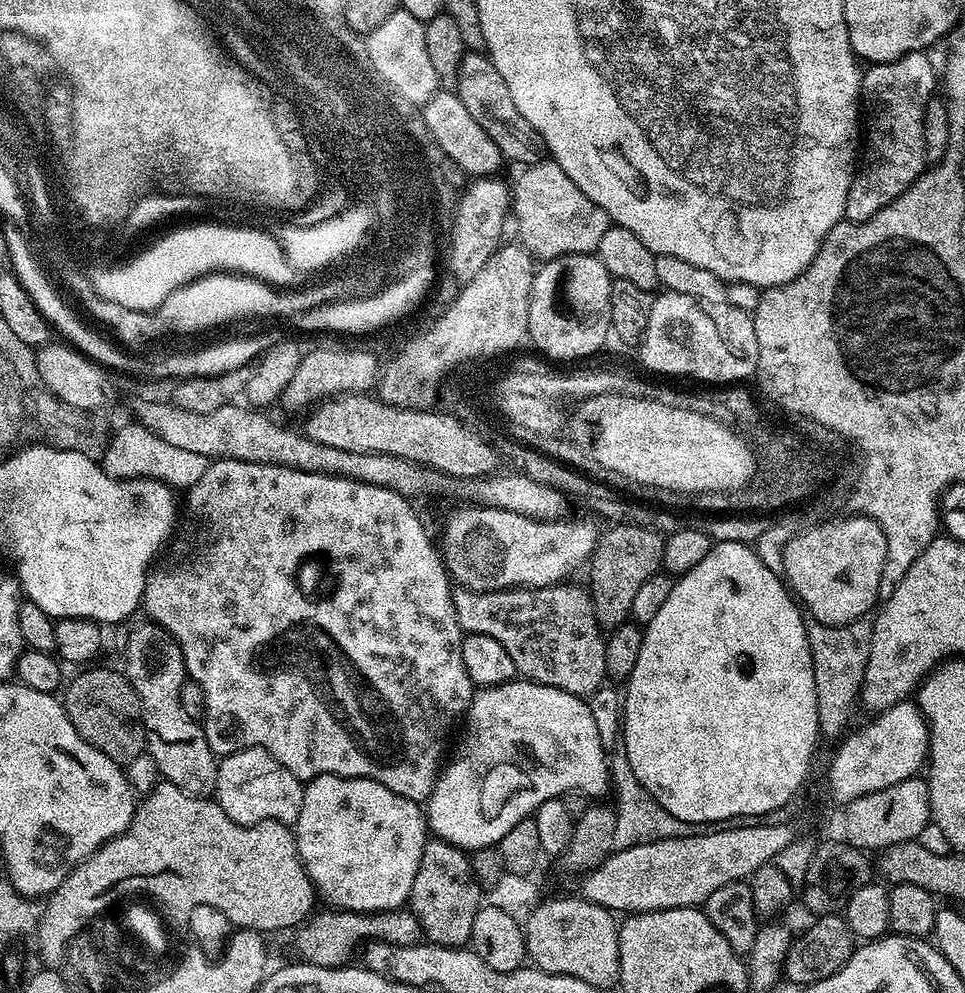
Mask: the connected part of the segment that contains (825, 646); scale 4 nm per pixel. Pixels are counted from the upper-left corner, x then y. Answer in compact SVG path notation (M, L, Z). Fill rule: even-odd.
M861 618L842 626L822 624L814 619L805 619L804 629L814 666L814 686L818 698L818 726L826 741L836 742L845 735L852 716L852 707L857 707L860 685L864 683L866 662L870 658L872 620Z

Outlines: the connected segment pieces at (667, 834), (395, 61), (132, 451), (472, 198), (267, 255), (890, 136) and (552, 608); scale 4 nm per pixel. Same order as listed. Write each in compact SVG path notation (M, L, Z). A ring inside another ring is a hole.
M618 735L608 752L609 781L616 794L614 807L616 820L614 828L614 850L630 849L632 846L646 845L647 842L664 841L666 838L697 837L714 830L708 823L688 823L675 818L665 807L653 799L650 793L638 782L630 767L623 735Z
M398 10L366 36L368 60L375 62L384 76L392 80L402 98L417 106L427 104L428 99L438 91L434 62L430 62L430 53L426 50L424 25L425 21L414 18L414 14Z
M138 422L120 427L109 437L108 446L100 461L101 468L116 480L160 480L176 490L187 490L195 485L208 469L209 457L173 446L158 438L149 428ZM181 488L181 489L180 489Z
M481 176L471 181L472 185L468 189L466 187L459 193L459 197L455 204L455 216L452 218L452 230L450 242L452 245L448 248L448 268L454 275L460 279L460 282L467 282L474 278L474 274L478 274L478 270L482 270L482 266L486 266L486 262L490 258L490 254L494 254L502 243L500 235L504 232L504 223L510 220L510 205L512 202L512 194L510 191L509 181L500 180L496 176Z
M201 222L177 228L177 234L164 240L159 247L152 248L147 255L140 256L132 268L120 268L120 272L104 272L104 276L96 276L96 289L113 300L150 308L181 280L207 271L252 276L281 290L289 287L290 276L297 275L295 267L286 258L284 247L271 232L219 222Z
M927 51L911 52L894 62L868 64L860 78L862 108L866 115L862 120L862 155L858 167L850 182L850 190L846 194L846 210L844 220L850 224L866 222L866 218L874 218L882 206L890 206L894 198L898 198L917 178L924 173L924 139L922 138L922 118L926 114L926 106L934 98L938 88L938 68L932 65Z
M561 582L550 588L503 588L497 592L456 590L452 593L452 601L461 629L468 634L486 634L486 638L502 642L510 658L514 658L514 666L523 679L588 698L599 691L608 676L604 649L606 636L594 614L589 589L568 583Z

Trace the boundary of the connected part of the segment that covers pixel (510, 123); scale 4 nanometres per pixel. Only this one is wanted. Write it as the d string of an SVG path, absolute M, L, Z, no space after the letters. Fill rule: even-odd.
M465 51L462 66L458 70L458 82L454 89L456 96L466 106L466 110L474 117L474 122L494 138L494 146L504 156L505 161L513 160L516 166L536 164L545 159L544 139L518 114L518 106L514 106L514 98L510 98L510 90L506 90L506 82L502 74L498 74L498 66L484 52Z

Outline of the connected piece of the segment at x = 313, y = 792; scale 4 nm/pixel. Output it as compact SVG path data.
M319 776L304 784L304 797L302 798L302 810L298 814L294 825L296 833L296 845L298 854L304 863L306 874L312 880L312 886L316 889L319 899L325 900L325 905L342 912L395 912L403 909L408 904L408 895L414 886L414 878L420 869L424 845L430 839L430 829L426 819L426 812L417 801L410 798L402 798L402 794L394 794L394 790L386 790L373 780L366 778L350 778L349 776Z

